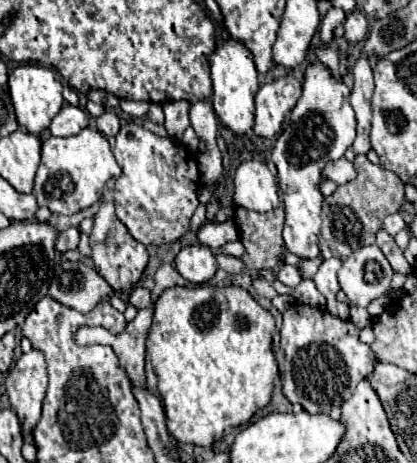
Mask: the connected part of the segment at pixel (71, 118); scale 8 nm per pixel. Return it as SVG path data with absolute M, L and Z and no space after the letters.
M66 103L60 109L60 113L52 119L50 131L52 135L58 137L72 137L78 135L86 125L88 125L88 113L84 113L80 107L72 107Z

